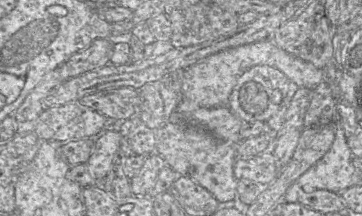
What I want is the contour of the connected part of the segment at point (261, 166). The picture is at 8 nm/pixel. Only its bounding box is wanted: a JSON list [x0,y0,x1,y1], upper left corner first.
[233,151,277,184]

